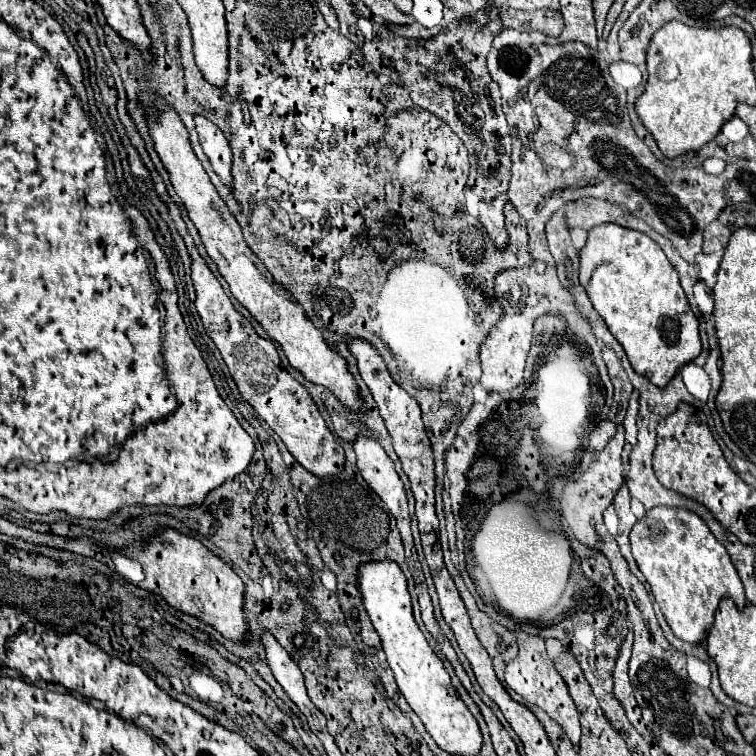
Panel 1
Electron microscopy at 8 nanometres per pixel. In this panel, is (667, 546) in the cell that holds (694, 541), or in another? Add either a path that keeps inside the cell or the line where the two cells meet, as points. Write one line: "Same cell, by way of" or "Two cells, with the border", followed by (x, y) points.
Same cell, by way of (679, 546)

